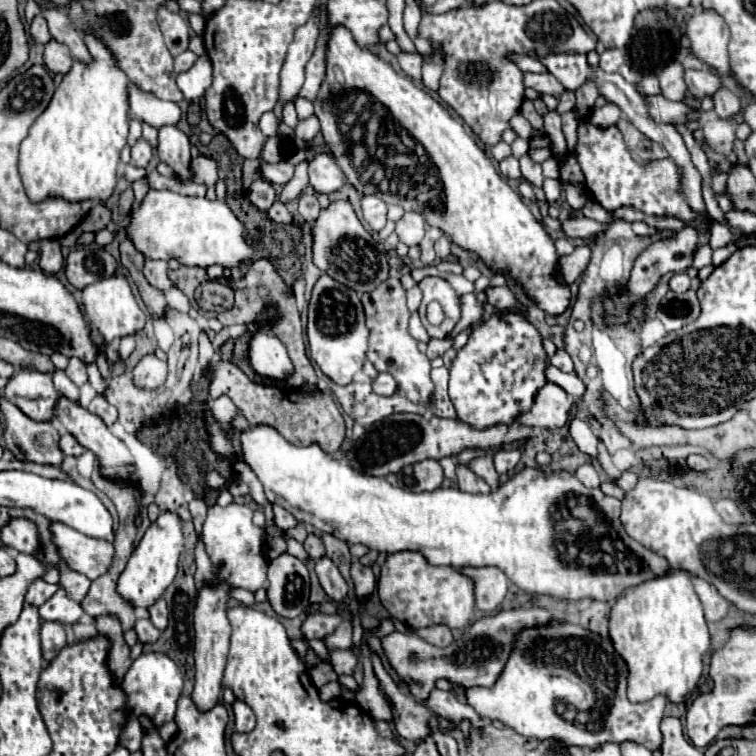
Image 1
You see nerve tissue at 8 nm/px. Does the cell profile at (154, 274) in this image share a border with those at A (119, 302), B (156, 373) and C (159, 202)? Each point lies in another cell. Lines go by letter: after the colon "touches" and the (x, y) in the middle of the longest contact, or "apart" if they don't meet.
A: apart
B: apart
C: touches (156, 259)

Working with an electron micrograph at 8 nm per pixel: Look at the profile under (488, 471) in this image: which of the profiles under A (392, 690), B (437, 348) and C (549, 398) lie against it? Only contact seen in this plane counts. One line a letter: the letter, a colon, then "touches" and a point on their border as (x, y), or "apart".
A: apart
B: apart
C: apart

